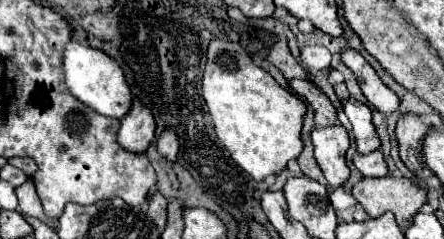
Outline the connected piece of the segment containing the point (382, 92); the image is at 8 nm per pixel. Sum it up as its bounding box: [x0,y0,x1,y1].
[341,48,399,116]

